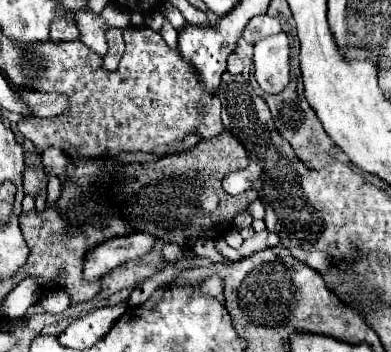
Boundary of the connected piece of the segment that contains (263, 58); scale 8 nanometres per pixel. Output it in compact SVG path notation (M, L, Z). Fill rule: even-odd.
M284 32L254 44L254 78L268 94L278 94L290 80L290 46Z

